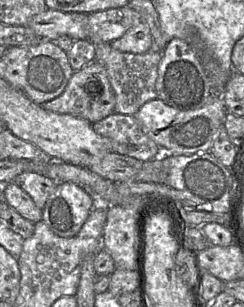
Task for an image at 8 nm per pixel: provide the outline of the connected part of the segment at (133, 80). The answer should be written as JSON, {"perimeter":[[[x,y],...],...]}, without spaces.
{"perimeter":[[[110,43],[95,44],[95,61],[106,69],[116,98],[114,109],[116,113],[135,115],[146,102],[158,99],[155,84],[161,58],[162,51],[160,50],[151,49],[143,54],[134,54],[118,51]]]}

